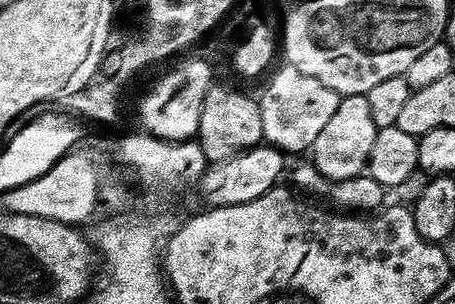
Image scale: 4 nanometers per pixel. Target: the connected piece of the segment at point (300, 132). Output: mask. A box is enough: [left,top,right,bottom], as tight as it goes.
[258,63,340,154]

